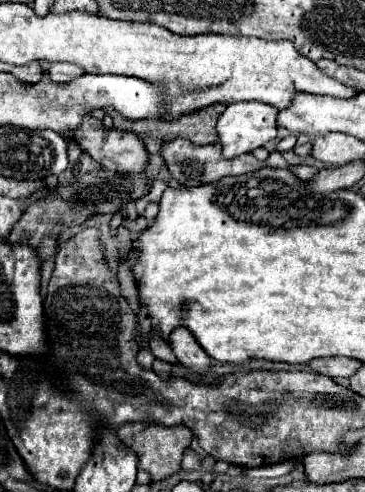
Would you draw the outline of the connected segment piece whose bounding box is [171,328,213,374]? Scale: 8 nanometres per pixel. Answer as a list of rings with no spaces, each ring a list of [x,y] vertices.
[[[177,328],[173,330],[171,334],[171,350],[175,352],[177,360],[187,366],[191,372],[197,372],[197,374],[205,374],[211,366],[213,366],[213,360],[205,354],[205,350],[193,342],[193,336],[191,332],[185,328]]]

